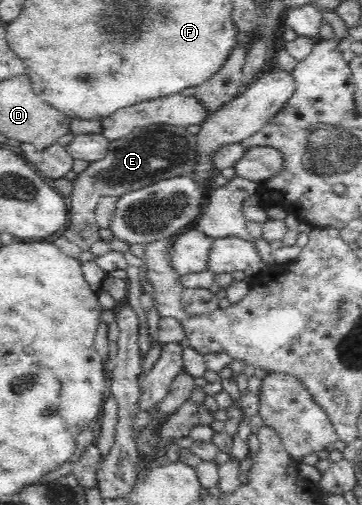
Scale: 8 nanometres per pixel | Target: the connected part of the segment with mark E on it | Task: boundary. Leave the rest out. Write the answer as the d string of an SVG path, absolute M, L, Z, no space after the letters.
M142 126L124 138L110 141L106 158L92 163L90 168L72 181L70 218L63 236L77 244L82 251L90 251L92 244L100 239L98 231L101 228L95 220L95 211L101 197L111 195L120 198L128 192L141 190L168 178L191 176L197 166L196 156L197 136L182 126Z

